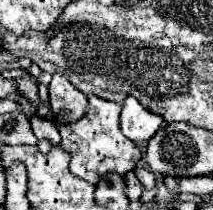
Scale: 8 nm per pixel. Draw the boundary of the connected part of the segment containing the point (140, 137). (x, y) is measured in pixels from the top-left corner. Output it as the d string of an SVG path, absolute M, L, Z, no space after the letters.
M133 96L125 98L121 110L121 130L131 142L135 144L149 142L161 126L163 126L161 116L145 110L141 104L137 104Z

